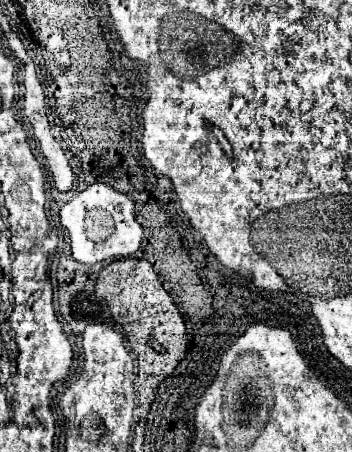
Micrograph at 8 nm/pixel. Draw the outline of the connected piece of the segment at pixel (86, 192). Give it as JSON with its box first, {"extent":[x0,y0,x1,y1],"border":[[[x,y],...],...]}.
{"extent":[58,182,142,266],"border":[[[94,182],[80,192],[62,192],[58,220],[70,240],[70,254],[74,260],[92,266],[104,260],[120,260],[134,256],[142,244],[142,226],[134,216],[134,202],[126,194],[116,192],[112,186]]]}

